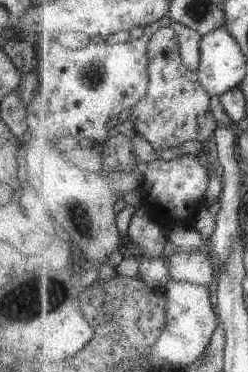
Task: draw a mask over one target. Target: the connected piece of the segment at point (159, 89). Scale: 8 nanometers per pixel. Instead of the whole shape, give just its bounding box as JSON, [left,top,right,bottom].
[123,27,218,150]

